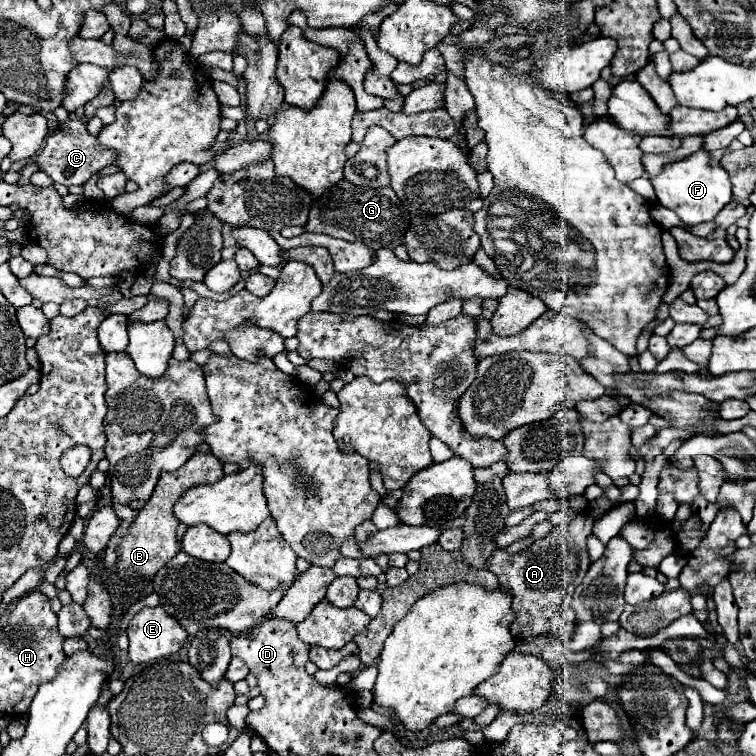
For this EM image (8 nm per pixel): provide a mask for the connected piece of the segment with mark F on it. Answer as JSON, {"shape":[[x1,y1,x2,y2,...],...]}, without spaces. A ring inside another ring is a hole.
{"shape":[[696,151,682,161,668,163,664,171,652,179,652,185,656,189,658,201,664,207,672,209,686,225,714,221,714,217,724,209,724,205,728,205,732,197,728,173,708,151]]}

